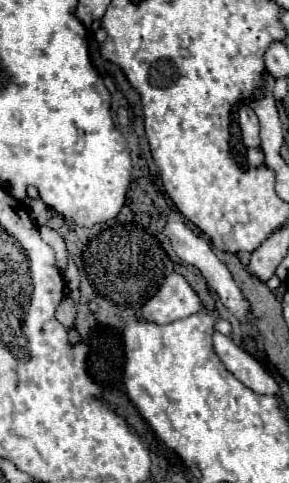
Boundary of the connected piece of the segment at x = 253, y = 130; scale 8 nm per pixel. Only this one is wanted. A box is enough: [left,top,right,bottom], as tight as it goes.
[239,104,259,146]

